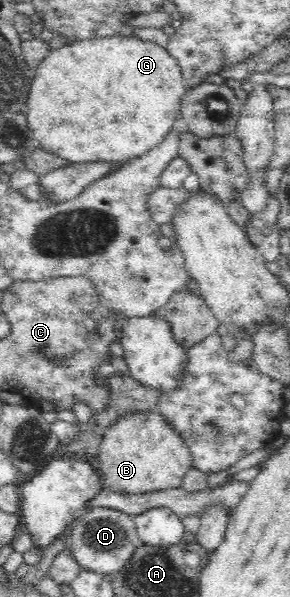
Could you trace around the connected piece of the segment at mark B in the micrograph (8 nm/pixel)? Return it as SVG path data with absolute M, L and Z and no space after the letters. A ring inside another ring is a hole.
M156 411L121 416L105 431L94 462L101 477L102 488L124 495L158 493L178 488L186 472L193 467L190 449L186 447L184 438Z

